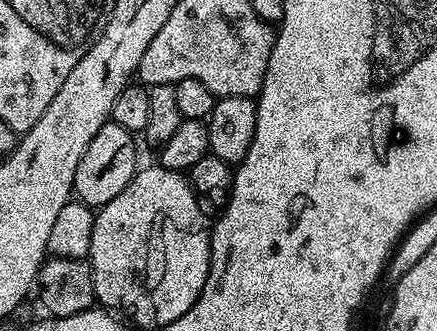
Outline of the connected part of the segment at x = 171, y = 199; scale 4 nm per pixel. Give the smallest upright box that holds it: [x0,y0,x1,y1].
[87,164,206,303]

